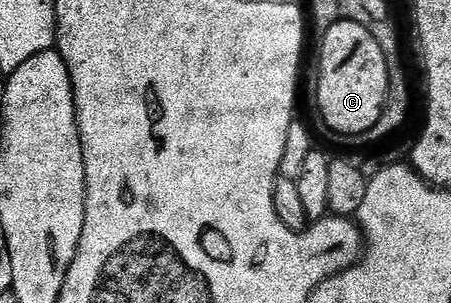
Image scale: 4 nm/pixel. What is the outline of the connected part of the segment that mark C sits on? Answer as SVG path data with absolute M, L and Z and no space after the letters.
M339 18L337 23L325 28L322 52L318 55L318 111L322 119L338 135L358 135L364 137L380 121L388 93L388 65L384 61L384 49L376 45L376 37L356 25L356 21Z

